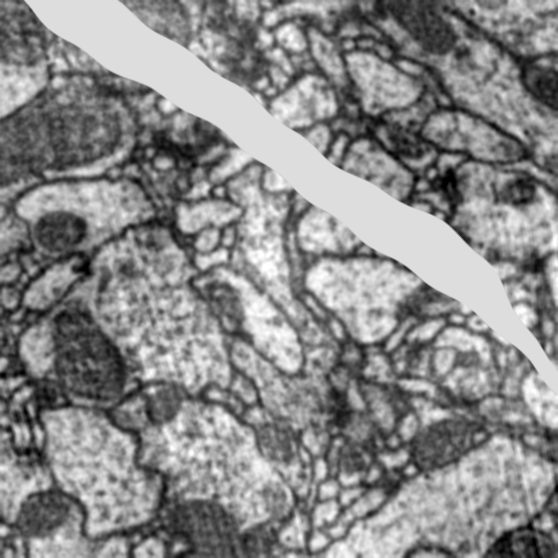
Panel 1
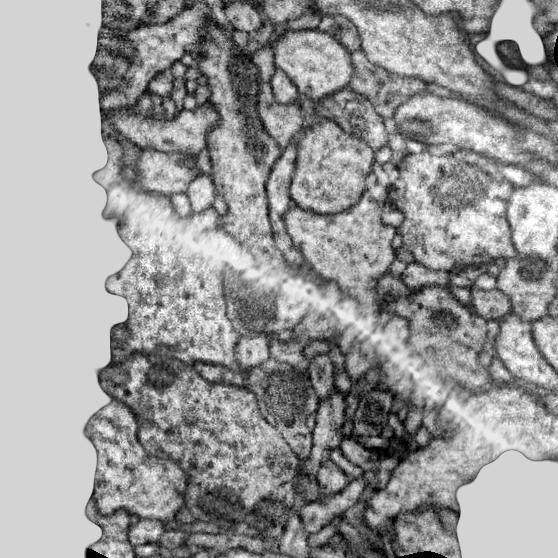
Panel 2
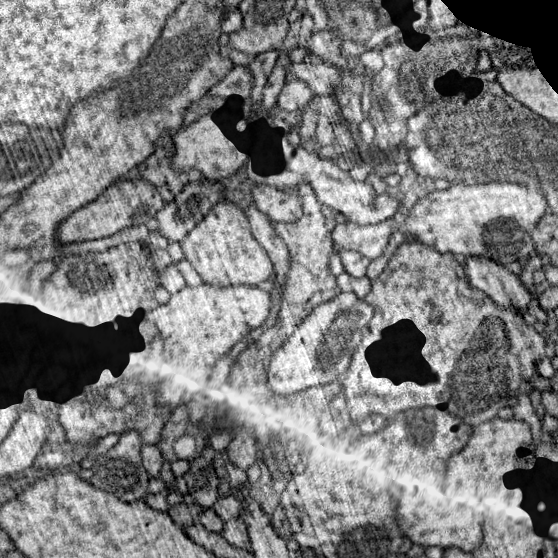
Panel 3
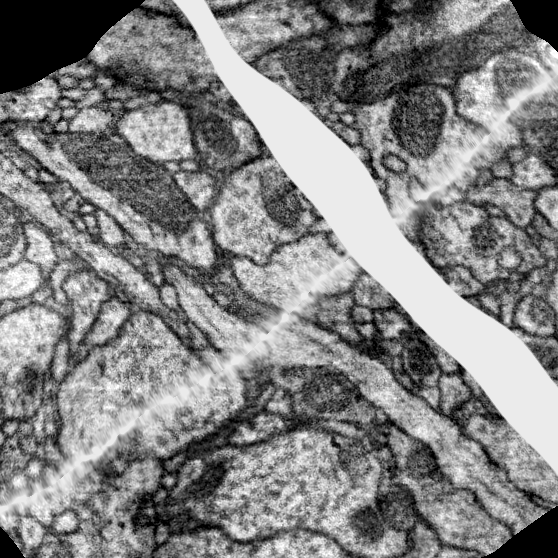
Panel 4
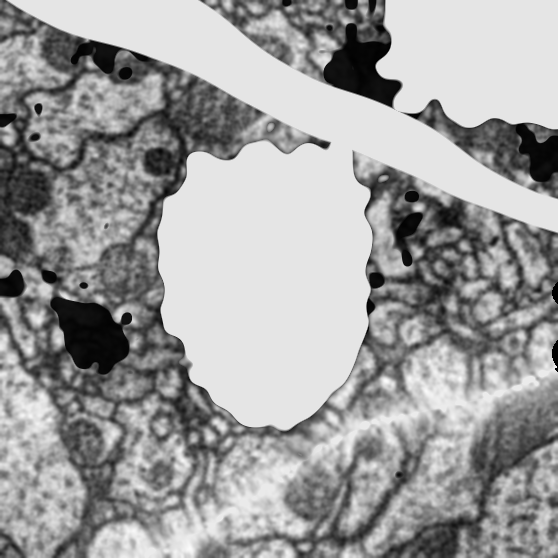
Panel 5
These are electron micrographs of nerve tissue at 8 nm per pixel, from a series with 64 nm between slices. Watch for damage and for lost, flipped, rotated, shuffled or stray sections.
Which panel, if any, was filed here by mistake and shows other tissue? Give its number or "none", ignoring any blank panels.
none

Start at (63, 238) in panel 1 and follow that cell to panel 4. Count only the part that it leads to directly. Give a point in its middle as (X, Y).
(18, 350)

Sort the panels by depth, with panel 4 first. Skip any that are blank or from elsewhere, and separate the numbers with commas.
4, 2, 5, 3, 1

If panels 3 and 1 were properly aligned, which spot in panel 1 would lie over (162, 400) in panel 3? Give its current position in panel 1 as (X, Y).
(389, 379)

